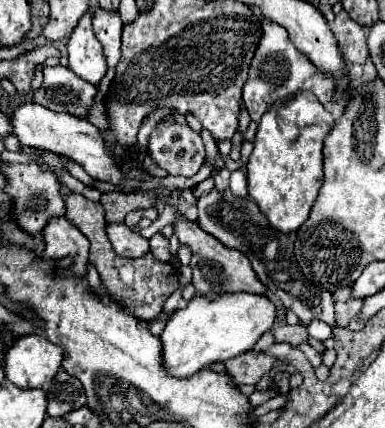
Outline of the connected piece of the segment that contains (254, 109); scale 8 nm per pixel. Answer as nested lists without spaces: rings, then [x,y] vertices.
[[[262,20],[262,38],[258,42],[258,50],[250,62],[248,68],[248,78],[242,88],[242,98],[246,102],[246,110],[254,122],[260,120],[260,116],[278,100],[286,100],[298,90],[308,90],[312,92],[322,104],[330,100],[330,90],[328,90],[328,78],[306,58],[302,52],[294,48],[294,44],[288,38],[288,32],[274,24],[272,20]]]

